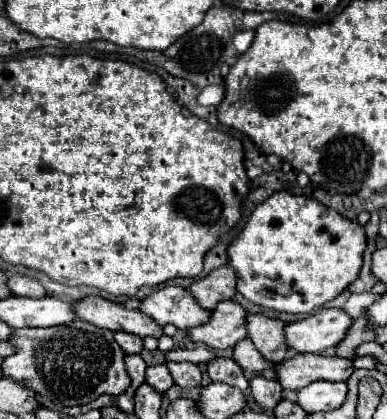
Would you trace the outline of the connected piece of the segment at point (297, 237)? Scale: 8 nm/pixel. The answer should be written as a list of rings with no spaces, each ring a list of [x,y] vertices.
[[[276,191],[256,207],[250,221],[228,249],[230,265],[238,273],[238,293],[256,305],[282,313],[312,313],[338,297],[360,273],[364,263],[366,231],[358,221],[342,217],[338,211],[318,203],[312,197]]]

